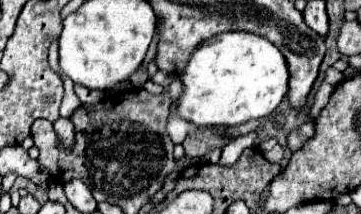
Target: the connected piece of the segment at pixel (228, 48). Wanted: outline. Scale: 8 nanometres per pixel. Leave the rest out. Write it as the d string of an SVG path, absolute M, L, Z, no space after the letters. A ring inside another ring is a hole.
M222 32L200 44L178 76L182 94L176 114L196 126L236 126L270 116L288 92L288 66L282 52L264 36Z

